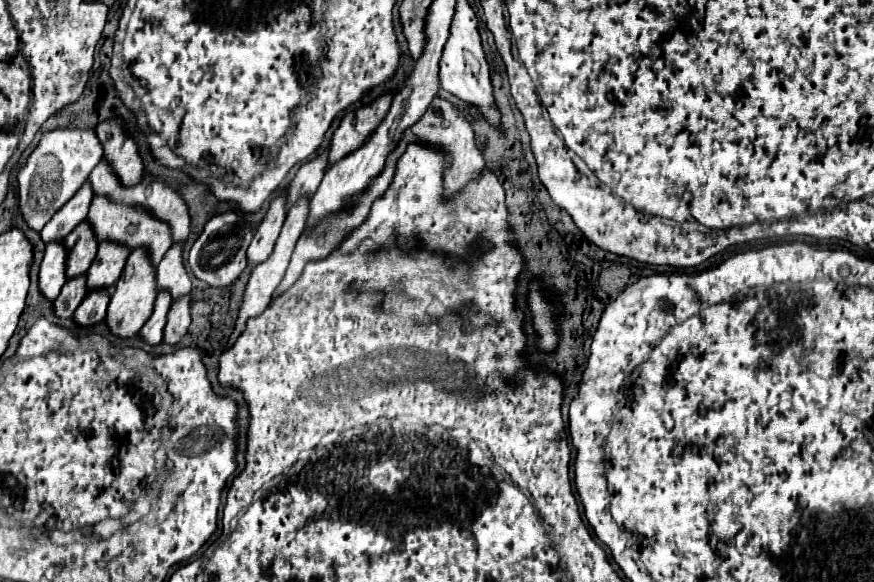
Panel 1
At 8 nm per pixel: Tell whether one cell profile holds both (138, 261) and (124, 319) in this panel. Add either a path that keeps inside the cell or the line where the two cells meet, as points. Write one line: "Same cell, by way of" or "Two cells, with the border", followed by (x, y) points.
Same cell, by way of (133, 291)

